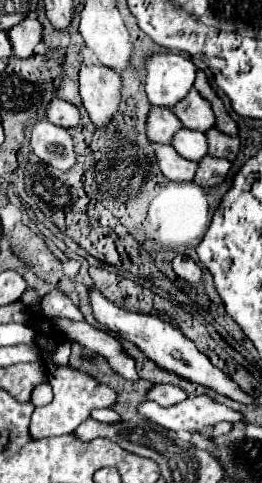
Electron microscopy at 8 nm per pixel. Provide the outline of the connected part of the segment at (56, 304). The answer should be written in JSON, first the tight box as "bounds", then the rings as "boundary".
{"bounds":[41,289,83,321],"boundary":[[[53,289],[43,297],[41,309],[43,309],[43,315],[49,319],[61,319],[63,317],[63,319],[71,319],[71,321],[83,321],[81,311],[59,289]]]}

